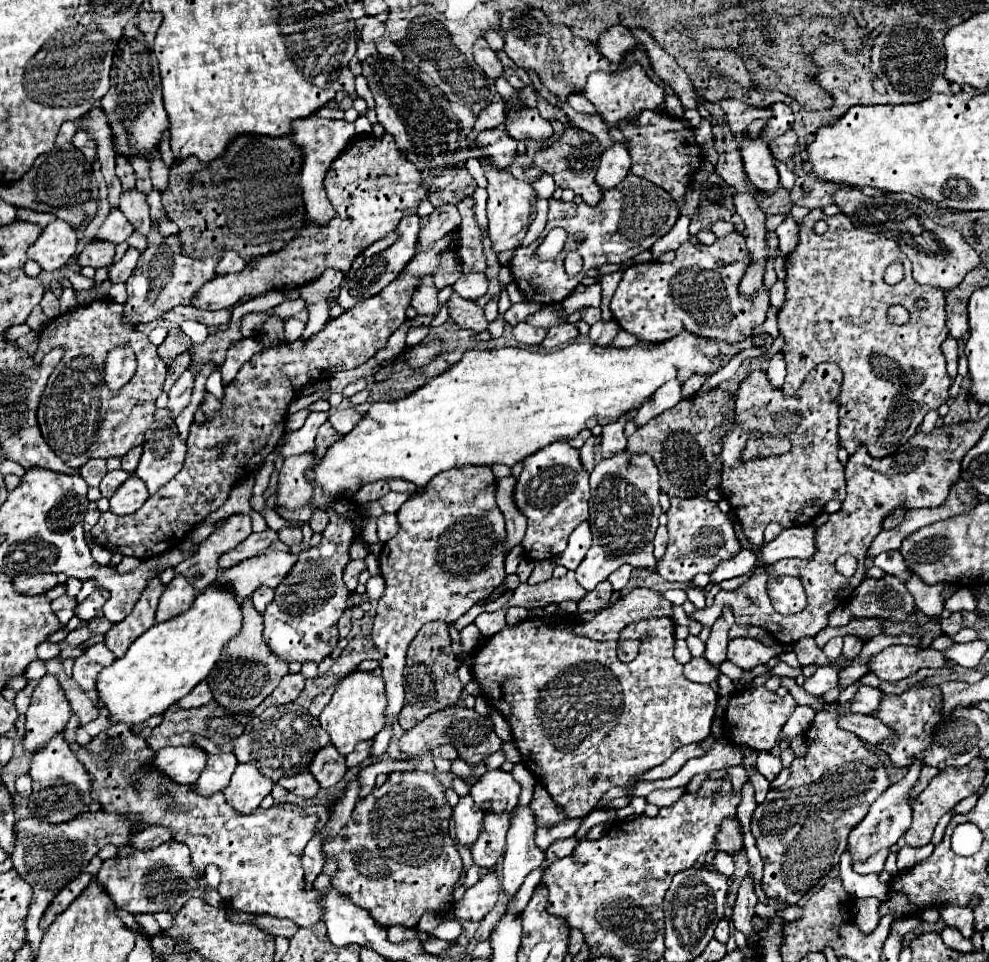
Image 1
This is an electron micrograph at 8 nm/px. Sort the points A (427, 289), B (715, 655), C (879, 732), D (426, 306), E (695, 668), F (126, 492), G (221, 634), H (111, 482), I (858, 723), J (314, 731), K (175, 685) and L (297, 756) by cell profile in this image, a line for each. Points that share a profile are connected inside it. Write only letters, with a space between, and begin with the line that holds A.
A D
B
C I
E
F
G K
H
J L

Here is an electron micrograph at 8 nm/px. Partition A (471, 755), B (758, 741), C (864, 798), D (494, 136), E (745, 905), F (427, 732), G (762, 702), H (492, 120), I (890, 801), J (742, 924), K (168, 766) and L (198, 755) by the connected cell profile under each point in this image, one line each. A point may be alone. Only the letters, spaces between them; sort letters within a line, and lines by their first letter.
A F
B G
C
D
E J
H
I
K L

